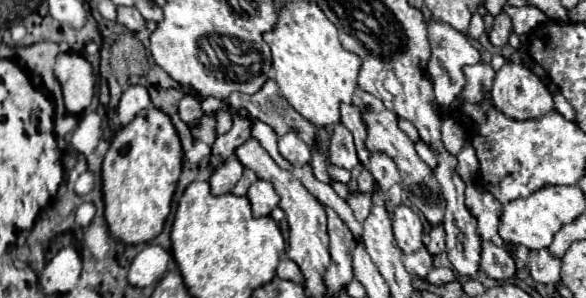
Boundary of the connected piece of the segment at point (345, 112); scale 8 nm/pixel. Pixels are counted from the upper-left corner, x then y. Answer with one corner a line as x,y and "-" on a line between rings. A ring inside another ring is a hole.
342,103
340,105
340,123
346,129
350,129
350,133
354,135
354,145
356,145
358,159
366,167
368,159
370,159
370,151
366,149
366,123
362,119
360,109
352,103

